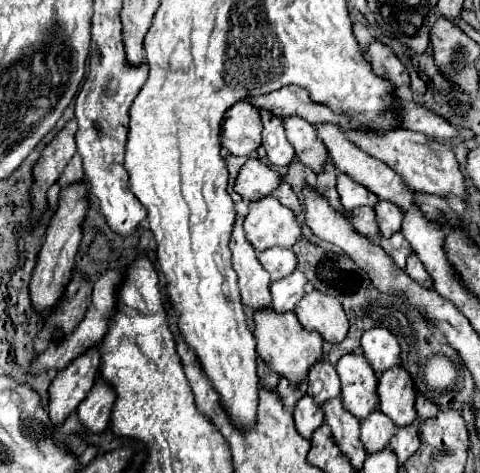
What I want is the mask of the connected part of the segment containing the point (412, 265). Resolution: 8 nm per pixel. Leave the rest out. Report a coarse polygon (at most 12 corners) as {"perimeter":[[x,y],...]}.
{"perimeter":[[416,254],[408,256],[404,272],[418,284],[432,288],[430,274]]}

